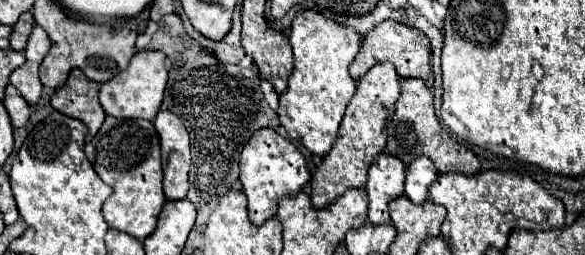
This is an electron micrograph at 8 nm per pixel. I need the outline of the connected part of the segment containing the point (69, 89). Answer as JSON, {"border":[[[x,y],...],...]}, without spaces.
{"border":[[[73,69],[69,73],[67,83],[61,89],[57,89],[55,95],[51,97],[53,109],[57,109],[63,115],[69,115],[73,119],[79,119],[87,125],[89,139],[95,137],[95,133],[99,131],[99,127],[105,121],[105,111],[101,109],[101,103],[97,99],[99,87],[101,85],[87,79],[83,75],[83,71]]]}

